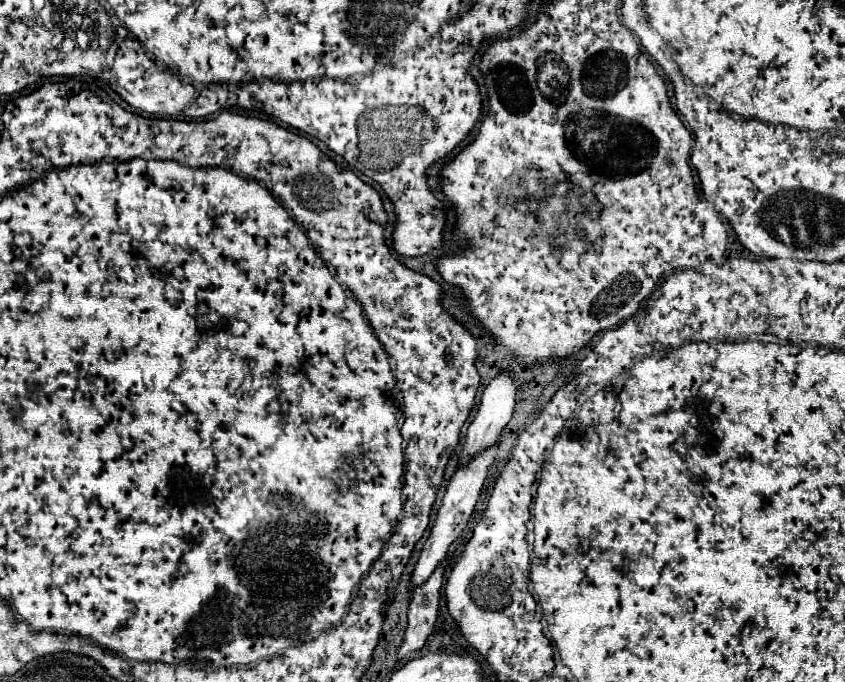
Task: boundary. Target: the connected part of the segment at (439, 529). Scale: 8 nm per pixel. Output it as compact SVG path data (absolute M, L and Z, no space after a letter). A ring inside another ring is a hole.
M497 445L489 447L485 453L481 453L477 459L473 459L469 465L459 467L459 469L455 471L455 475L451 477L449 487L447 487L447 491L445 491L445 497L443 497L443 501L441 501L441 507L437 509L437 519L435 519L435 525L433 525L433 529L431 529L431 535L429 535L429 539L425 541L423 551L421 551L421 555L419 555L417 563L415 563L415 569L413 569L413 573L411 573L411 585L409 585L411 591L413 591L415 587L423 585L423 583L431 577L431 573L435 571L435 567L445 559L449 545L451 545L451 543L461 535L461 531L465 529L465 525L467 525L467 521L469 521L469 517L471 517L471 513L473 513L473 507L475 507L475 503L477 503L477 497L479 497L479 493L481 493L481 487L483 487L483 481L485 481L485 477L487 477L487 471L489 471L489 467L491 467L491 463L493 463L493 459L495 459L495 455L497 455Z

